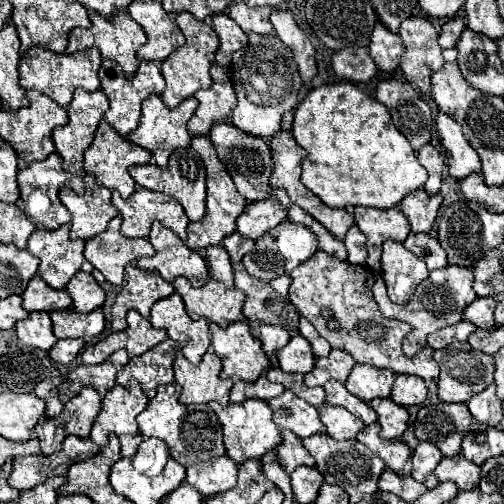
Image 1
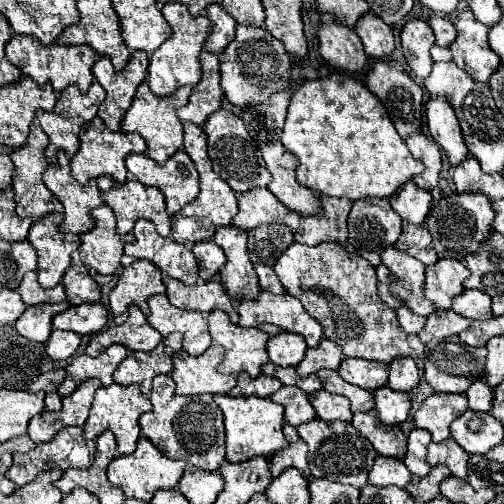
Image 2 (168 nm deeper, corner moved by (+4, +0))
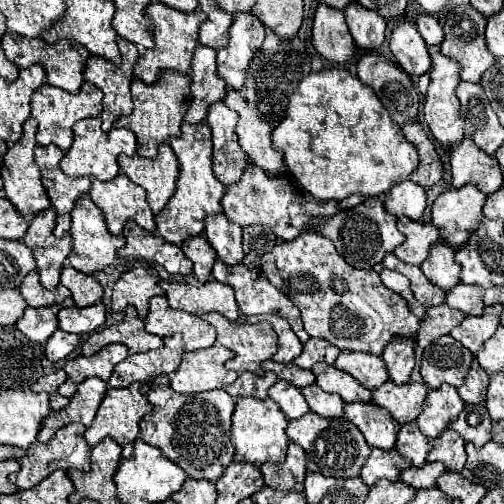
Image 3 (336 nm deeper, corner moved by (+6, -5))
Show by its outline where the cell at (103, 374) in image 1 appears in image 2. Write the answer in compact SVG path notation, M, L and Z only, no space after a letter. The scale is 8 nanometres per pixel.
M120 344L110 346L98 358L92 358L92 356L86 356L86 354L74 358L72 364L66 366L66 378L60 384L58 394L62 398L66 398L88 378L98 378L102 382L102 386L110 386L112 384L112 372L116 370L116 366L124 358L126 358L126 348L120 346Z

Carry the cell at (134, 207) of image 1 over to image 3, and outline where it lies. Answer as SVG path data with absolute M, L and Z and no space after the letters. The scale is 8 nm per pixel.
M124 173L112 181L92 179L90 199L104 213L106 227L112 235L120 235L128 219L146 231L156 231L154 213L146 203L144 189L134 185Z

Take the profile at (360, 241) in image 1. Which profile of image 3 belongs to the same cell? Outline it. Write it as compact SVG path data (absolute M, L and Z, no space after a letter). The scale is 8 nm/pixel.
M248 165L246 173L242 173L240 181L226 187L226 195L222 197L220 203L222 203L224 215L230 221L234 221L242 227L262 225L262 227L270 229L276 237L290 241L304 231L304 227L308 225L308 221L312 217L334 215L338 209L354 207L362 201L364 201L362 195L354 195L354 197L346 197L342 201L322 203L322 201L316 201L314 197L310 197L310 193L306 193L306 189L302 189L302 185L298 185L294 179L290 179L288 173L270 175L264 169L258 169L258 165Z

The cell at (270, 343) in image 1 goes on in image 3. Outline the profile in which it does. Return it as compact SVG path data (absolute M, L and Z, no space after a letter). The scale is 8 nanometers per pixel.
M216 261L214 263L214 269L212 269L212 275L214 279L218 279L220 283L226 283L230 287L234 287L236 291L236 301L240 305L240 311L244 315L260 315L260 313L274 313L278 317L284 317L290 325L292 325L292 331L298 335L298 339L304 343L308 339L304 327L302 327L302 319L300 319L300 311L296 309L296 305L284 295L280 293L268 279L266 275L260 271L260 269L248 269L244 263L240 265L224 265L222 261Z

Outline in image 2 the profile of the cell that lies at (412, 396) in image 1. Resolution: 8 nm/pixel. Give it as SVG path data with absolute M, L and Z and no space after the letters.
M396 358L390 362L388 386L398 392L412 392L420 384L420 372L412 358Z

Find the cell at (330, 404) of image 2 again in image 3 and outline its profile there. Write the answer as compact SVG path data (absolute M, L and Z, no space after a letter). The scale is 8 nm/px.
M316 383L306 387L306 389L300 389L300 391L306 397L306 403L310 405L310 411L314 411L316 415L328 417L328 419L336 419L336 417L344 415L344 401L342 401L342 397L318 389Z

